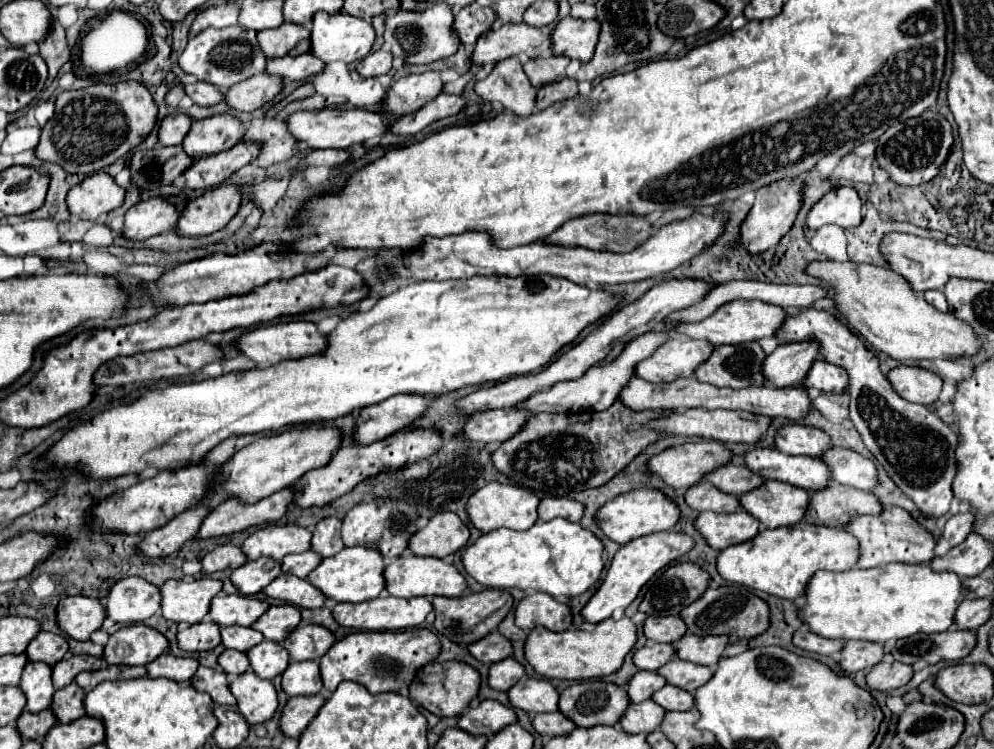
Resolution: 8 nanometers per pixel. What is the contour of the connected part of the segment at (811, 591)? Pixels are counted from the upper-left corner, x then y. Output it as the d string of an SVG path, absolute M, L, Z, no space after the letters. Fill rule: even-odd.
M889 563L873 569L849 569L843 573L817 571L807 587L807 605L801 609L801 619L809 623L811 631L827 639L865 639L885 643L889 639L903 639L915 633L941 633L953 625L953 615L965 599L965 585L959 575L933 571L929 565Z

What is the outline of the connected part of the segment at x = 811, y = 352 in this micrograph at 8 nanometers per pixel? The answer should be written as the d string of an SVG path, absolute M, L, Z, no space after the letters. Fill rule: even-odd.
M783 343L779 345L763 365L763 375L777 387L791 387L797 381L805 379L809 367L819 357L819 343Z

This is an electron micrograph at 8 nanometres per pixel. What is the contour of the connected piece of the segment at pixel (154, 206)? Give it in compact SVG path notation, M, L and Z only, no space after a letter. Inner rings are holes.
M169 195L169 197L151 197L137 205L133 205L125 213L123 237L143 241L153 235L161 235L171 231L181 219L181 211L185 211L187 195Z

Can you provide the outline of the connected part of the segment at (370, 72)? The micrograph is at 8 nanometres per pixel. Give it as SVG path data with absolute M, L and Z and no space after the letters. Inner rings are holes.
M379 49L375 53L369 53L365 59L357 63L357 73L361 77L379 77L383 73L391 71L391 53L385 49Z

